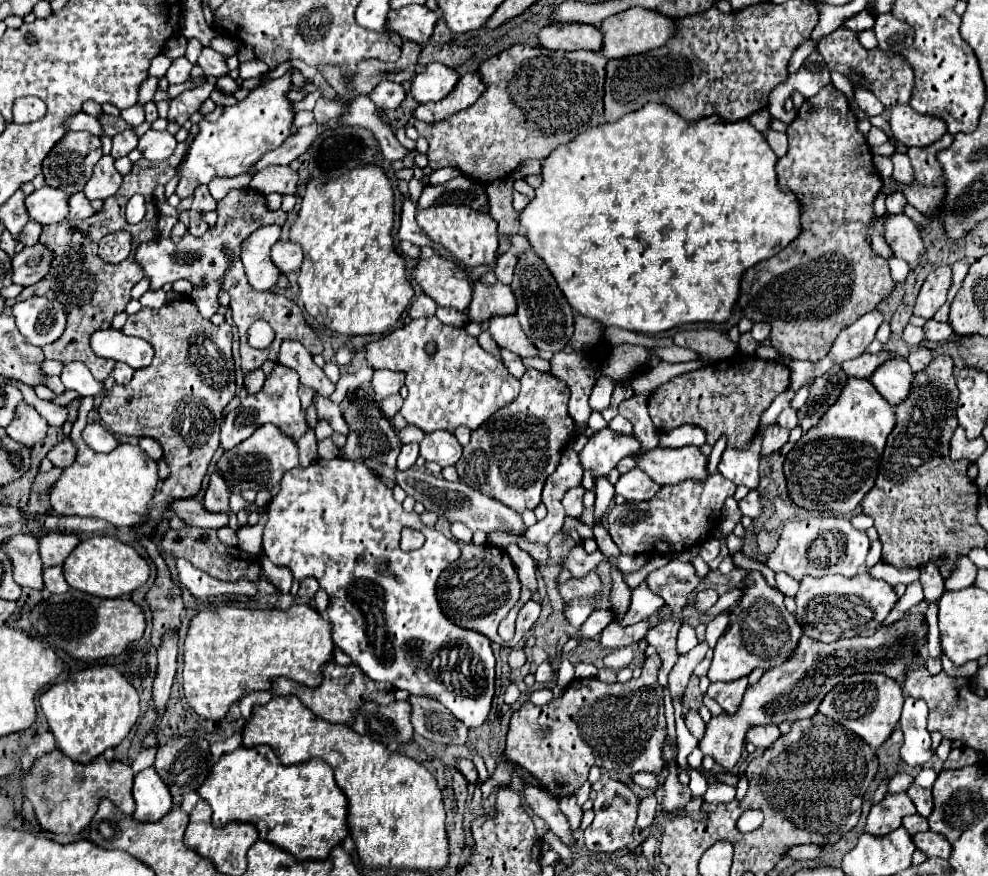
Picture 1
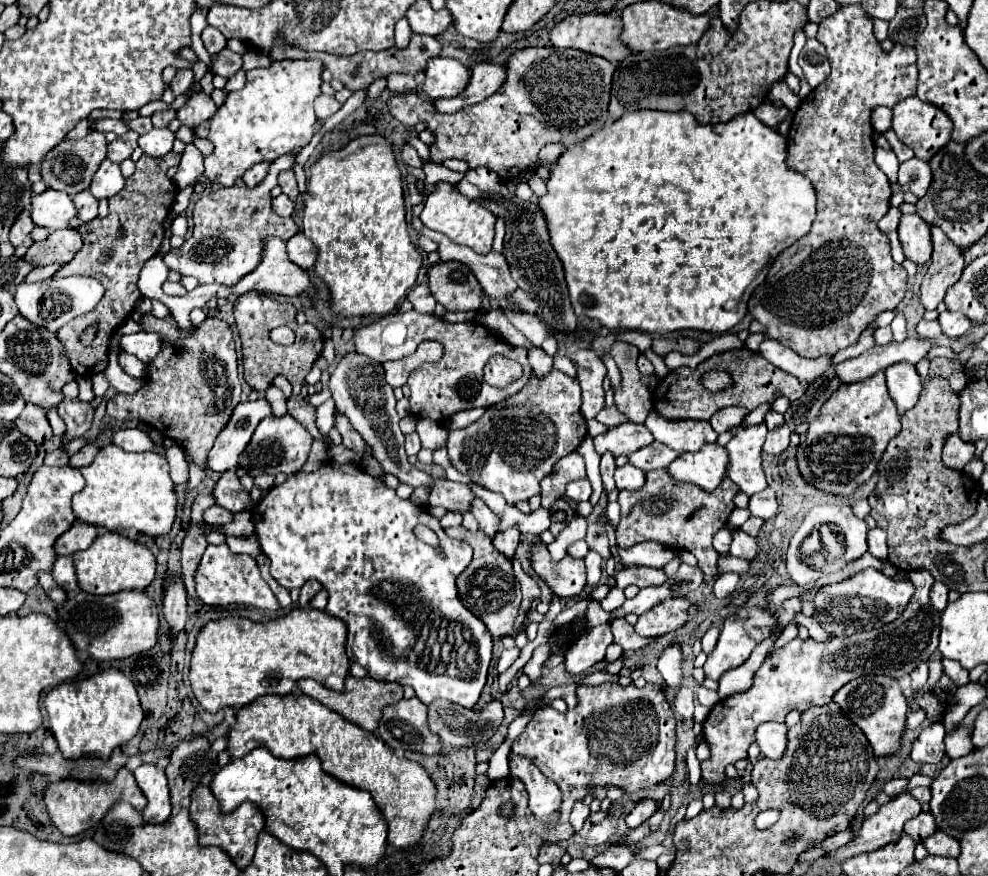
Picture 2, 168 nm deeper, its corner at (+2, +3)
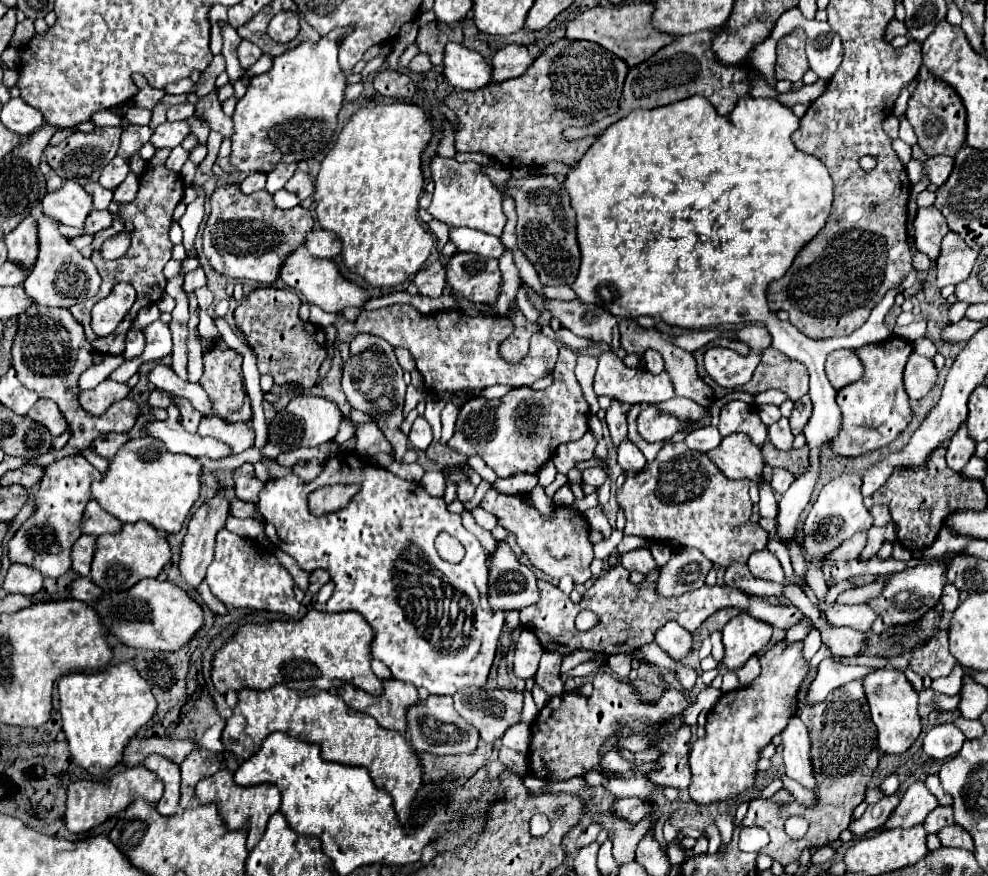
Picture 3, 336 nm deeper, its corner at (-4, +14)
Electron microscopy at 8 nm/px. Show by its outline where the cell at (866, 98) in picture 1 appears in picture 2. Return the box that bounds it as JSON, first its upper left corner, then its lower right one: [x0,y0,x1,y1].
[872,107,892,133]

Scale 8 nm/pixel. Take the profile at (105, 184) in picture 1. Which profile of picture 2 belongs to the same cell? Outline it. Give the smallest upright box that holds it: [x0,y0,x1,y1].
[90,159,124,199]

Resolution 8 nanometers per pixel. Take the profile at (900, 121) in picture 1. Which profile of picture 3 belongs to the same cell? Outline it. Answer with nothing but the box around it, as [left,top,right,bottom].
[906,76,966,156]

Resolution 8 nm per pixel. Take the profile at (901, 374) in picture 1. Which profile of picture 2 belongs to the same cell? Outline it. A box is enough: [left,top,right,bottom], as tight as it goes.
[886,363,922,415]

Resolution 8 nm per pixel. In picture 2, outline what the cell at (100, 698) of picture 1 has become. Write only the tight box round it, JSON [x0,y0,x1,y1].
[44,669,144,761]

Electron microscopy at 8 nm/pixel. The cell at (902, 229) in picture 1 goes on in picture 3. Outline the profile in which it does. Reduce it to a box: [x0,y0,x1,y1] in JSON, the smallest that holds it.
[914,208,950,260]

